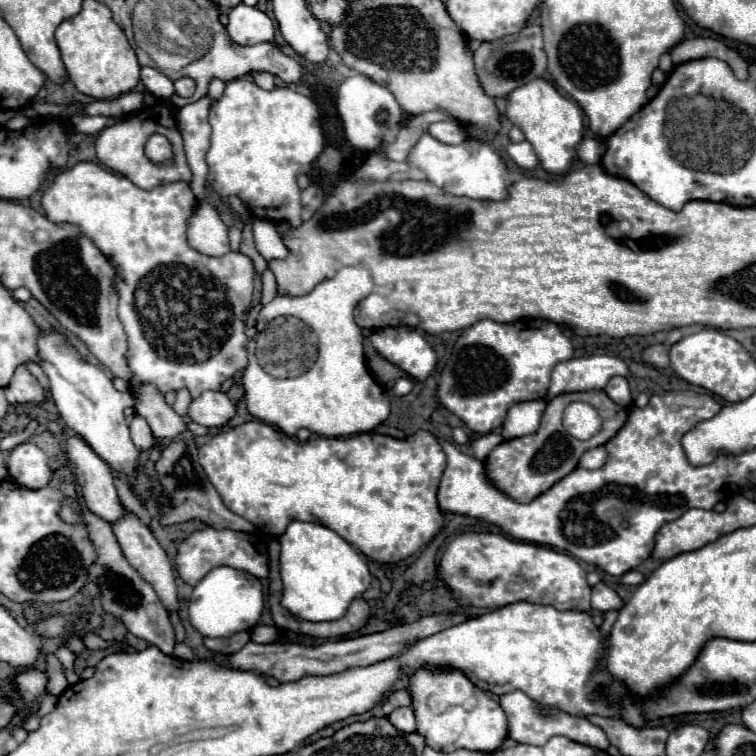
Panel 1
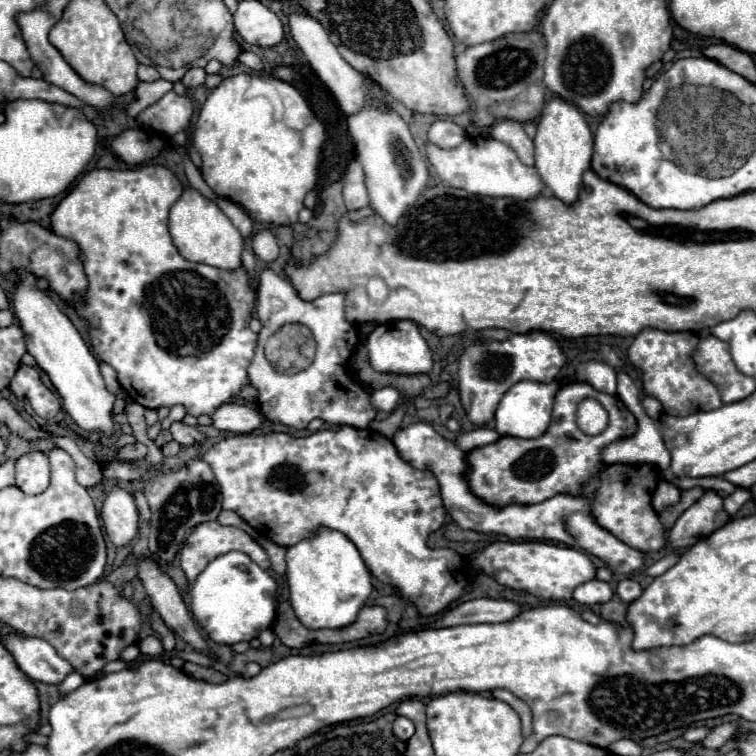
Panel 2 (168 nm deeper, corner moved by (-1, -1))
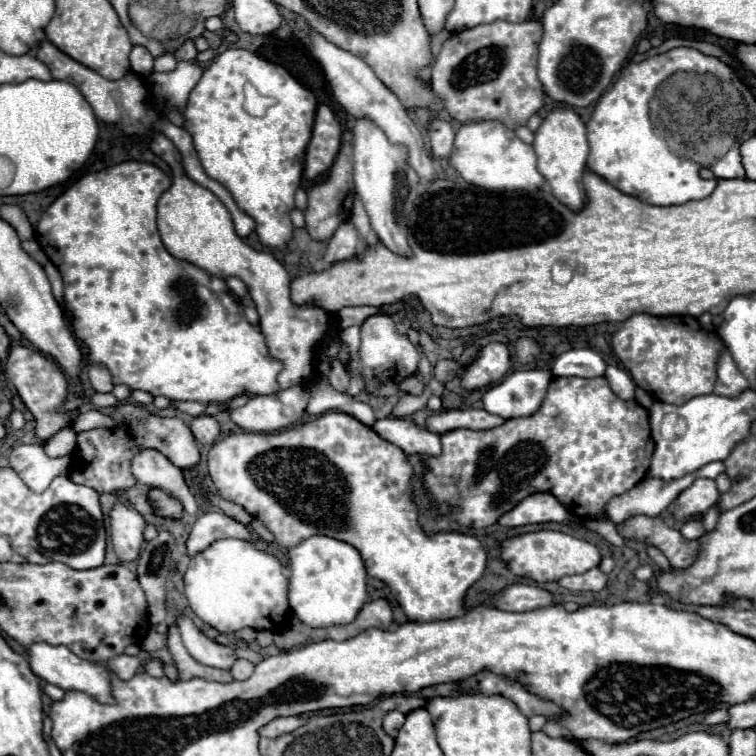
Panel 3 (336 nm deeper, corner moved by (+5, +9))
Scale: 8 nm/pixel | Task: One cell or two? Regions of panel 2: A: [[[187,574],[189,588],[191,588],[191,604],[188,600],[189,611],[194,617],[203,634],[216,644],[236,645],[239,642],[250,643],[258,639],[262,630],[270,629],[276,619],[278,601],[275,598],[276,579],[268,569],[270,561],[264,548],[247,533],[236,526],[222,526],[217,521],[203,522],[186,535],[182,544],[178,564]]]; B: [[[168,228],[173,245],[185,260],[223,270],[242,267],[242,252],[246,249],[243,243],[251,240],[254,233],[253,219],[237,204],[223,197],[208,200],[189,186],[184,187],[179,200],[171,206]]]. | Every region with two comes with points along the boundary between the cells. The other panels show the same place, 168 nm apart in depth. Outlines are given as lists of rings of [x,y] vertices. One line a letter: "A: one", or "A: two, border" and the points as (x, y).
A: two, border (267, 569), (261, 567), (243, 551), (232, 550), (215, 557), (189, 584)
B: two, border (211, 201), (226, 215), (245, 241)

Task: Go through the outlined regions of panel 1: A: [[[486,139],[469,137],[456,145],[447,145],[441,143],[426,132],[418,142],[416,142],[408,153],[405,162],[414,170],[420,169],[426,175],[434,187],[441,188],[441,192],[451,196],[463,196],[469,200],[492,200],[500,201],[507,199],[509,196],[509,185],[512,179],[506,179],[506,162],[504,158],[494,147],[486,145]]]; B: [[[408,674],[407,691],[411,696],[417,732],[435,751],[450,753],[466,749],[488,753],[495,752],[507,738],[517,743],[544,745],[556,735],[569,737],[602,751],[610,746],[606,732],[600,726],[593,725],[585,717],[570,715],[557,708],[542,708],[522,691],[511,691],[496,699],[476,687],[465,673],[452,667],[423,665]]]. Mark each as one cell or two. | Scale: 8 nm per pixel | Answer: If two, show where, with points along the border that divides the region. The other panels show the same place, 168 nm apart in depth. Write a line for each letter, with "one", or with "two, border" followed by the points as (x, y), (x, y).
A: one
B: two, border (497, 698), (506, 717), (507, 737)

